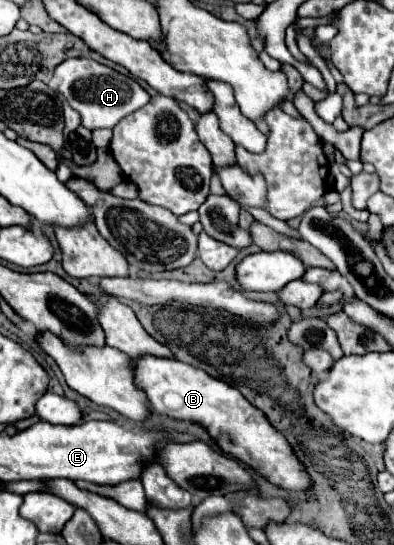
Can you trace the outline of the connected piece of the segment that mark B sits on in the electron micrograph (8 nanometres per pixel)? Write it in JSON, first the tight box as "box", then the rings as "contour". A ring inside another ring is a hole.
{"box":[132,355,310,489],"contour":[[[142,355],[132,359],[134,383],[142,389],[150,401],[150,407],[162,415],[180,421],[200,423],[208,429],[216,445],[234,459],[248,463],[252,469],[262,473],[270,483],[284,489],[306,489],[310,487],[310,475],[302,463],[290,451],[290,443],[268,423],[262,411],[246,403],[242,393],[210,375],[206,371],[190,367],[176,359]]]}

